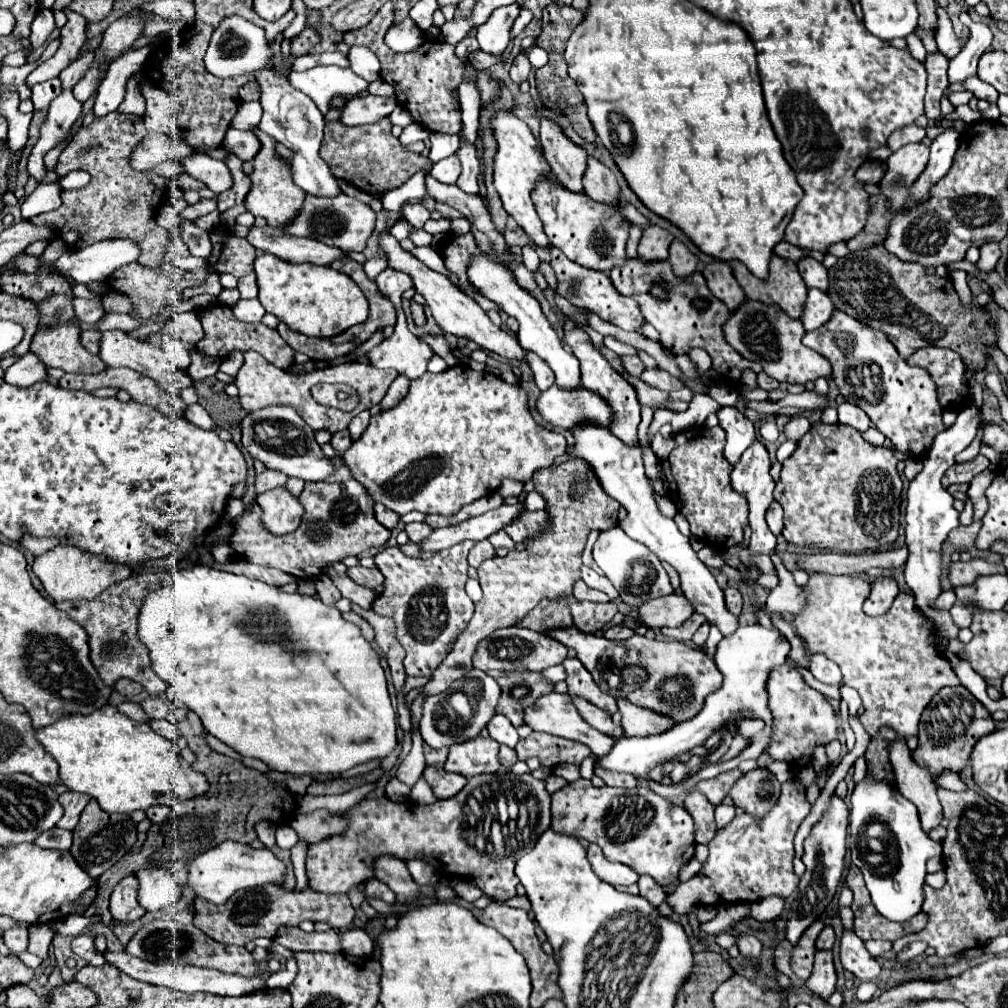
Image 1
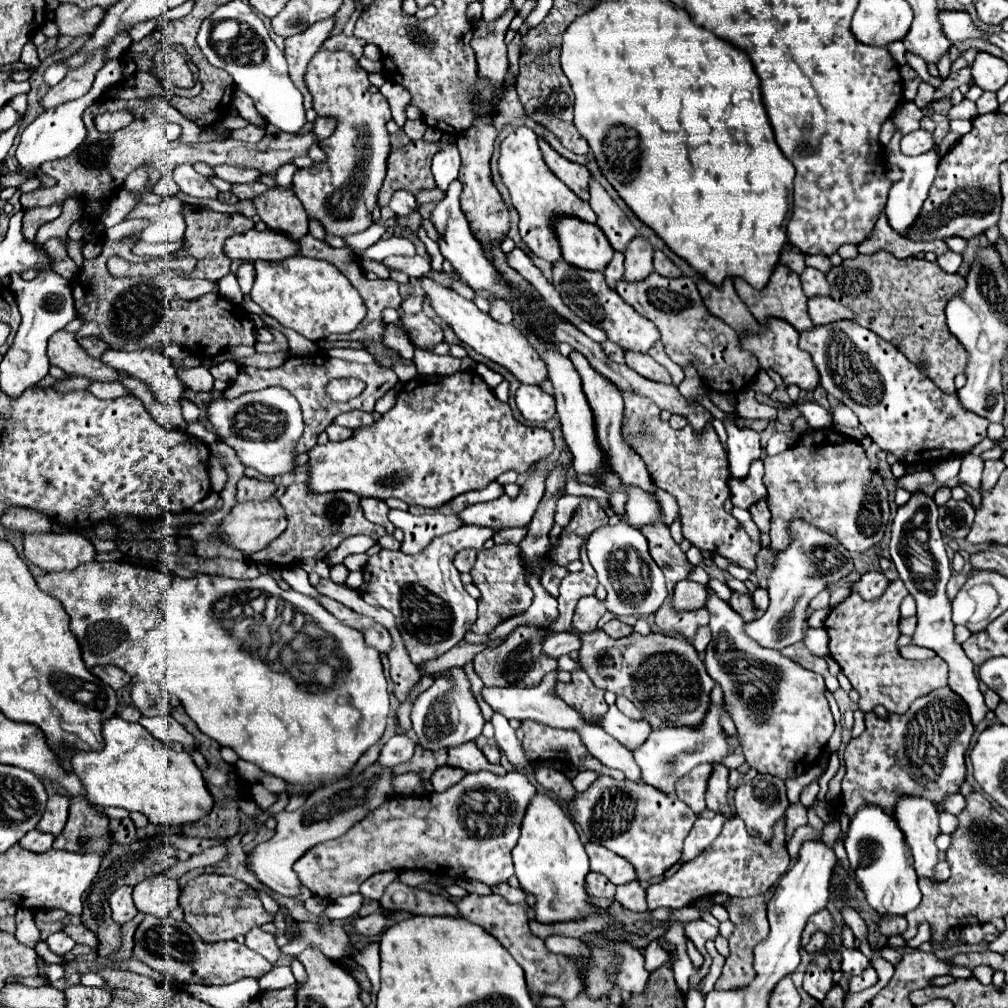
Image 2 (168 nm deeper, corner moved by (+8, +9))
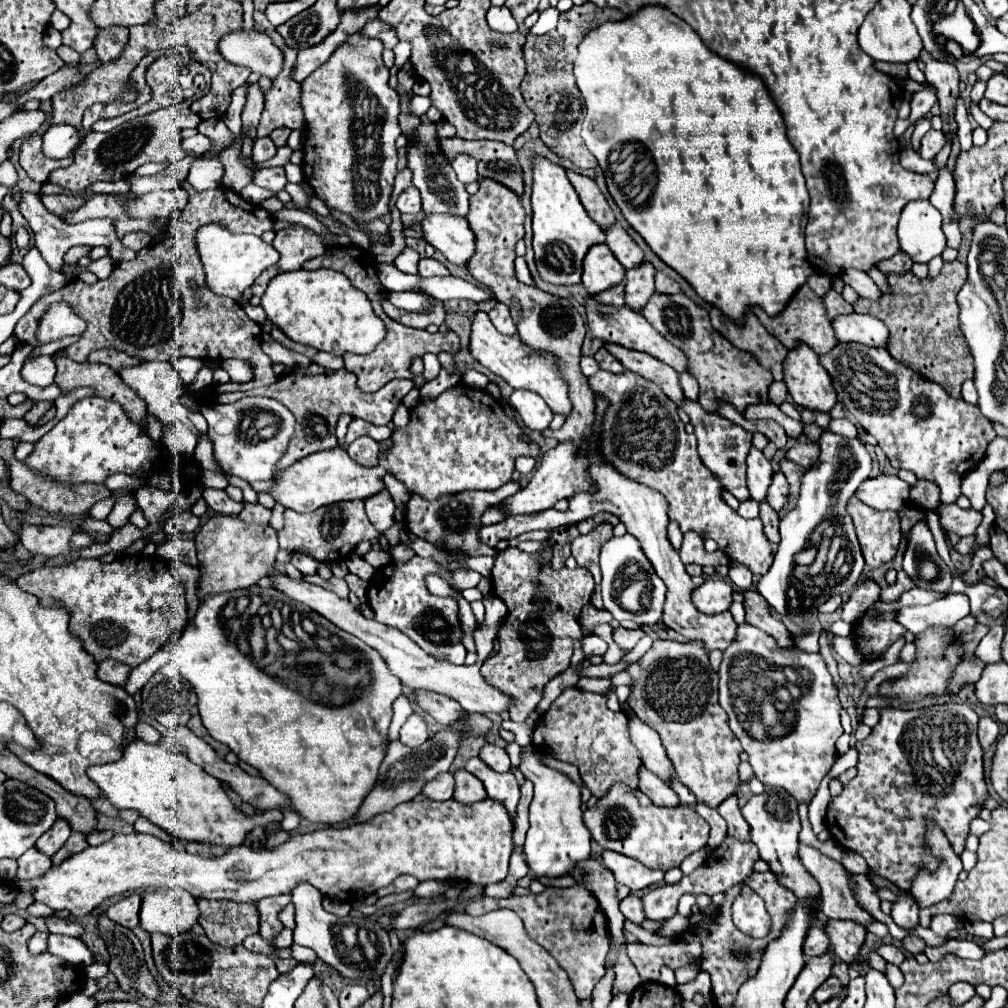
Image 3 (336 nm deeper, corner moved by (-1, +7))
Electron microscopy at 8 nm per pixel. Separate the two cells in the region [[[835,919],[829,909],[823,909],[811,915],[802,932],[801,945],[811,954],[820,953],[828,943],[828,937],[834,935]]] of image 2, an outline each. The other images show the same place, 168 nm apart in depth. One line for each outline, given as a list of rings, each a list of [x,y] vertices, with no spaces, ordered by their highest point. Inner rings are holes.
[[[823,909],[816,912],[815,915],[811,915],[810,919],[807,920],[805,929],[802,932],[802,947],[809,943],[809,939],[811,939],[814,932],[820,931],[825,933],[827,937],[830,937],[831,935],[834,935],[835,927],[835,919],[830,914],[829,909]]]
[[[820,931],[814,932],[811,939],[809,939],[809,943],[804,946],[804,949],[811,954],[820,953],[826,947],[826,943],[828,943],[828,937],[825,933]]]

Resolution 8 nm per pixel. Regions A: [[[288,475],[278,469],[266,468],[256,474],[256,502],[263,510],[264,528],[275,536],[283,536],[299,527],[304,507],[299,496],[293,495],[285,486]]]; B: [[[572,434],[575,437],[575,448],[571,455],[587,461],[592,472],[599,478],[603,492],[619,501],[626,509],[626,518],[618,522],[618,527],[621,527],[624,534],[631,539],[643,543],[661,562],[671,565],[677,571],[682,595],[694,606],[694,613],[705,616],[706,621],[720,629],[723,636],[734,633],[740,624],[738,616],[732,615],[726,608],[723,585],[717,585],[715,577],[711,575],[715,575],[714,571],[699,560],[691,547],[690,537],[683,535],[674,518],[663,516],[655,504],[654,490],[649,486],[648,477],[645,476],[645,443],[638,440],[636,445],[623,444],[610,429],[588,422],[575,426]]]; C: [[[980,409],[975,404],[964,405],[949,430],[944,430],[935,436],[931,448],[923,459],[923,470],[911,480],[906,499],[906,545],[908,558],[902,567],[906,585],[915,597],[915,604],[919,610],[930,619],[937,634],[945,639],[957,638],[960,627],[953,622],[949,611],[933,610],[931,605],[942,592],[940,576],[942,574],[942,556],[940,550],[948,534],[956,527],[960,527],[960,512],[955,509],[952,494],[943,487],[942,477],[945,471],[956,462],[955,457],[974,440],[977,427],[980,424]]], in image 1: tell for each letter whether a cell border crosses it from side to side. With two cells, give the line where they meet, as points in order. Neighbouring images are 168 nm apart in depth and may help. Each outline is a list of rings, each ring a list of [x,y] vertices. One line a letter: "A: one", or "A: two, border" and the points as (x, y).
A: two, border (284, 486), (281, 485), (256, 494)
B: one
C: one

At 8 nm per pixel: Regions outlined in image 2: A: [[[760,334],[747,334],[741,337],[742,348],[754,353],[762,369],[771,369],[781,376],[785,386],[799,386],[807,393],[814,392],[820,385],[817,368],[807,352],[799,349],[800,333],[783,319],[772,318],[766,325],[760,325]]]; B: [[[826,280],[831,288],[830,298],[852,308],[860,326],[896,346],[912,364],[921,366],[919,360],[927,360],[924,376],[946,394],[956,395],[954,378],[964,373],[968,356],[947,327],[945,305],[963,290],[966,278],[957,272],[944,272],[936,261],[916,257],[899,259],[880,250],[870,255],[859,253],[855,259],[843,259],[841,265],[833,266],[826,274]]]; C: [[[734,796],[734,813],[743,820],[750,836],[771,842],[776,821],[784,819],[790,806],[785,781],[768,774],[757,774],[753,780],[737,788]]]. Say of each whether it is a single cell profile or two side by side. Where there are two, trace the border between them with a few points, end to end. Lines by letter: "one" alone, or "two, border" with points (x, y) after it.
A: one
B: one
C: one

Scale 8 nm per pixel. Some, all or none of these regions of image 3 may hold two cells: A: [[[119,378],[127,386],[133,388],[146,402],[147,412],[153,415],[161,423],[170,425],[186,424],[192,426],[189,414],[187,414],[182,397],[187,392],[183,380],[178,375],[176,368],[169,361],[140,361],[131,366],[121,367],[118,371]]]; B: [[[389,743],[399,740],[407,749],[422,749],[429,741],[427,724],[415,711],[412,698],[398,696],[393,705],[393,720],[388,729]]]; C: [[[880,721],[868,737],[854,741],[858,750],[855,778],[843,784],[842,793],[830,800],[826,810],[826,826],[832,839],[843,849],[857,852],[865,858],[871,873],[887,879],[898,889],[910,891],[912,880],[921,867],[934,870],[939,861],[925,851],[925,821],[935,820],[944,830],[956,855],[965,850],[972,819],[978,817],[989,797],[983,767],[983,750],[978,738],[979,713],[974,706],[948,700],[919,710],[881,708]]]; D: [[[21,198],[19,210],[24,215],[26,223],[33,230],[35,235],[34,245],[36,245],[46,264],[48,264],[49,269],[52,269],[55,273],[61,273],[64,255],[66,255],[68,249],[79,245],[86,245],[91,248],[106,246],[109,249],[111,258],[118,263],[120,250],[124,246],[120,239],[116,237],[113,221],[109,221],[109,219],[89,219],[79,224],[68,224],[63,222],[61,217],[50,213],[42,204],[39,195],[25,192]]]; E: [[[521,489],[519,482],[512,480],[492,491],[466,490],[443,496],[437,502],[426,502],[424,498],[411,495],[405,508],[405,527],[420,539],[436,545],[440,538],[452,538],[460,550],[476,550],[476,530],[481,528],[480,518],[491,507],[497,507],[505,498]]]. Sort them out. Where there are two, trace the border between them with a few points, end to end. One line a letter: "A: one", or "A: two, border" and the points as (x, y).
A: one
B: two, border (414, 710), (399, 729), (398, 739)
C: one
D: one
E: one

